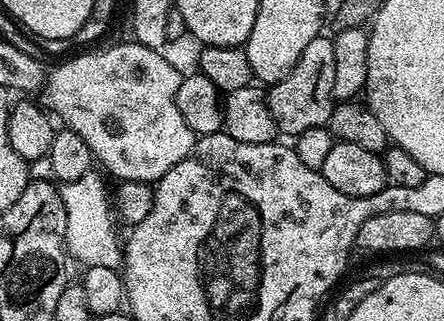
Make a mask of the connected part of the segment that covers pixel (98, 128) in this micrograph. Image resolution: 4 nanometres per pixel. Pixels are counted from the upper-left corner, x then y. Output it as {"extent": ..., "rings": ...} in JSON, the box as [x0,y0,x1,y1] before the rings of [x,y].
{"extent":[42,40,197,184],"rings":[[[127,40],[128,42],[120,42],[117,46],[112,46],[109,50],[96,50],[93,54],[80,54],[77,58],[72,58],[69,62],[64,62],[61,66],[51,67],[50,73],[46,78],[46,85],[42,91],[43,105],[57,119],[61,118],[63,125],[69,130],[73,130],[78,136],[82,136],[82,140],[86,140],[86,144],[90,148],[93,159],[97,163],[100,162],[116,177],[120,182],[146,182],[154,184],[162,176],[166,176],[166,172],[170,172],[170,168],[174,168],[174,164],[178,164],[183,158],[192,151],[193,144],[196,143],[197,135],[182,120],[182,112],[178,112],[178,104],[176,97],[178,96],[178,88],[182,77],[181,71],[176,71],[176,66],[172,62],[167,62],[161,51],[146,48],[142,43],[135,40]]]}

